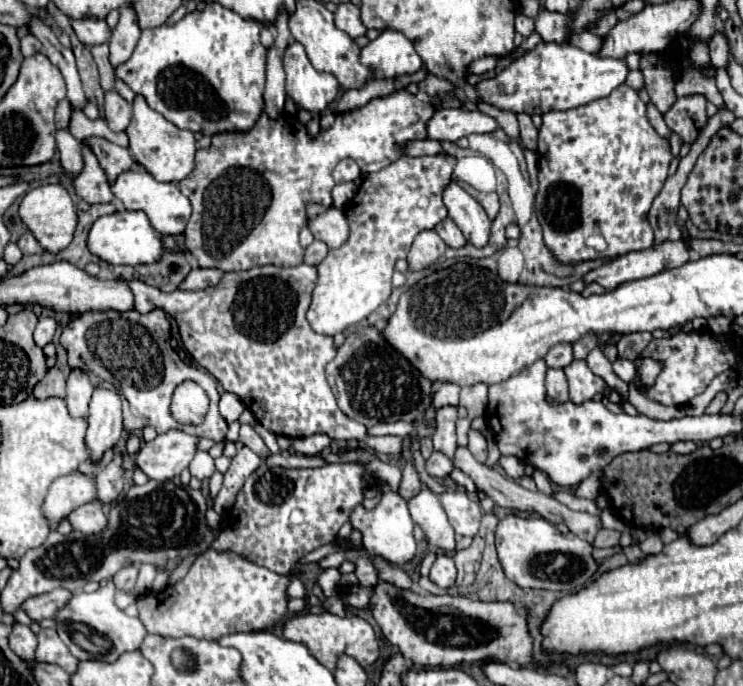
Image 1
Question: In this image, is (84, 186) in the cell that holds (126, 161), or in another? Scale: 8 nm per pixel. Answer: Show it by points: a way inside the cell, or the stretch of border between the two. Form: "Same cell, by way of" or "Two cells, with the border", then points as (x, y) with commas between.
Two cells, with the border (88, 139), (90, 147), (93, 149), (93, 152), (95, 152), (95, 154), (97, 155), (101, 168), (103, 168), (103, 170), (106, 172), (110, 185)

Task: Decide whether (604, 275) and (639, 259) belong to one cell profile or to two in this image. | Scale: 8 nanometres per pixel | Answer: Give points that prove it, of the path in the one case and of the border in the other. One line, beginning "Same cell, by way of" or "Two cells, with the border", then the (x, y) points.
Same cell, by way of (606, 271), (618, 278)

